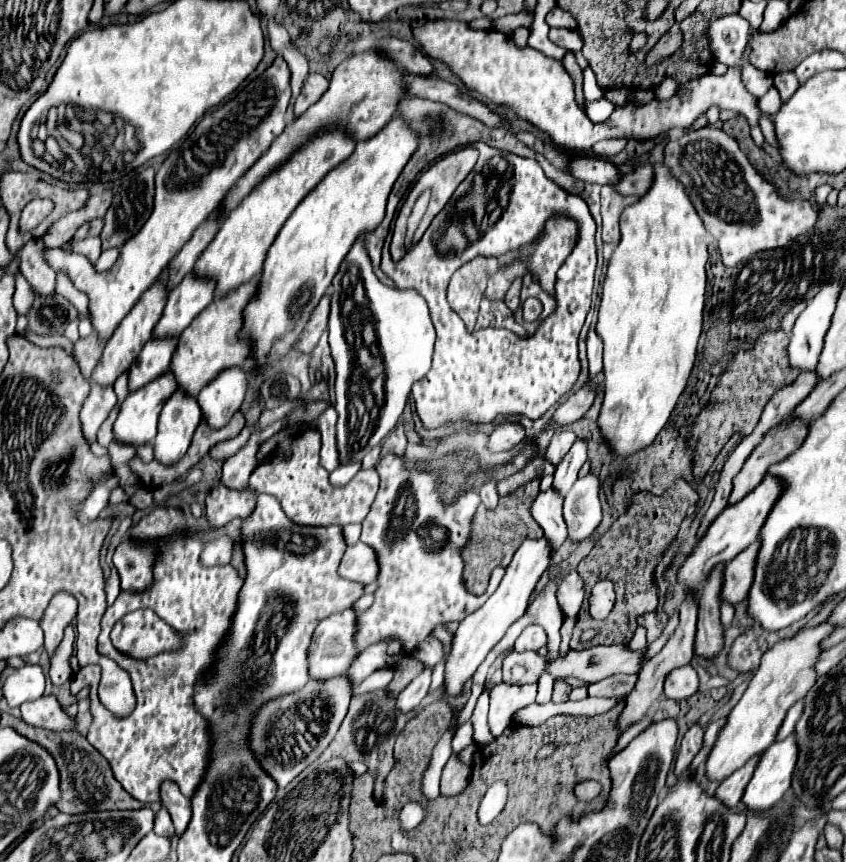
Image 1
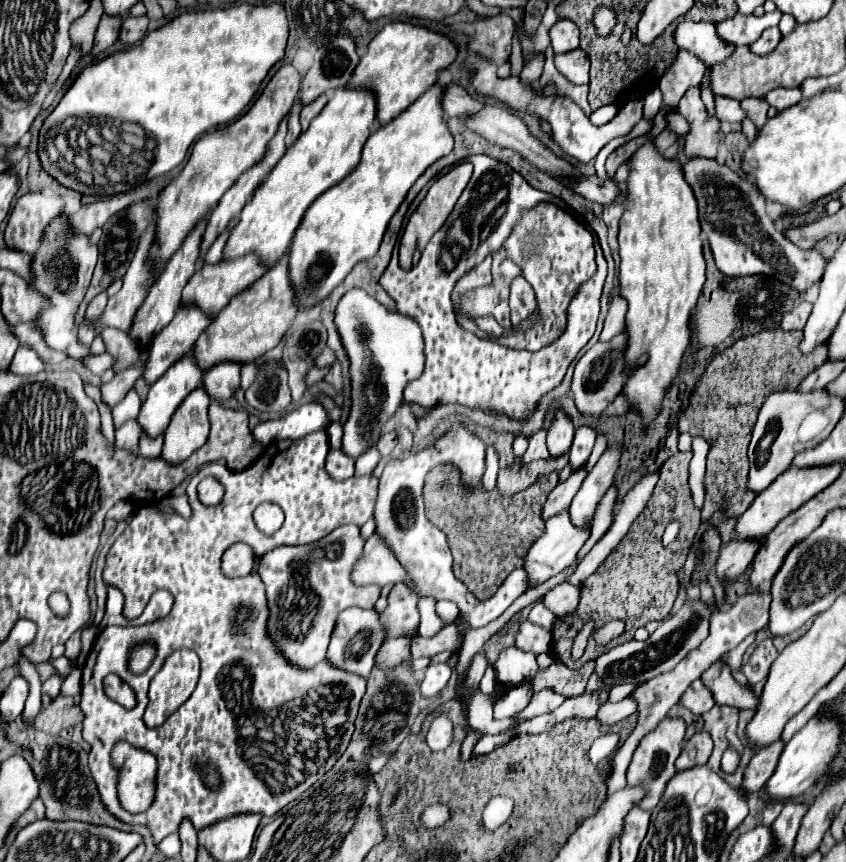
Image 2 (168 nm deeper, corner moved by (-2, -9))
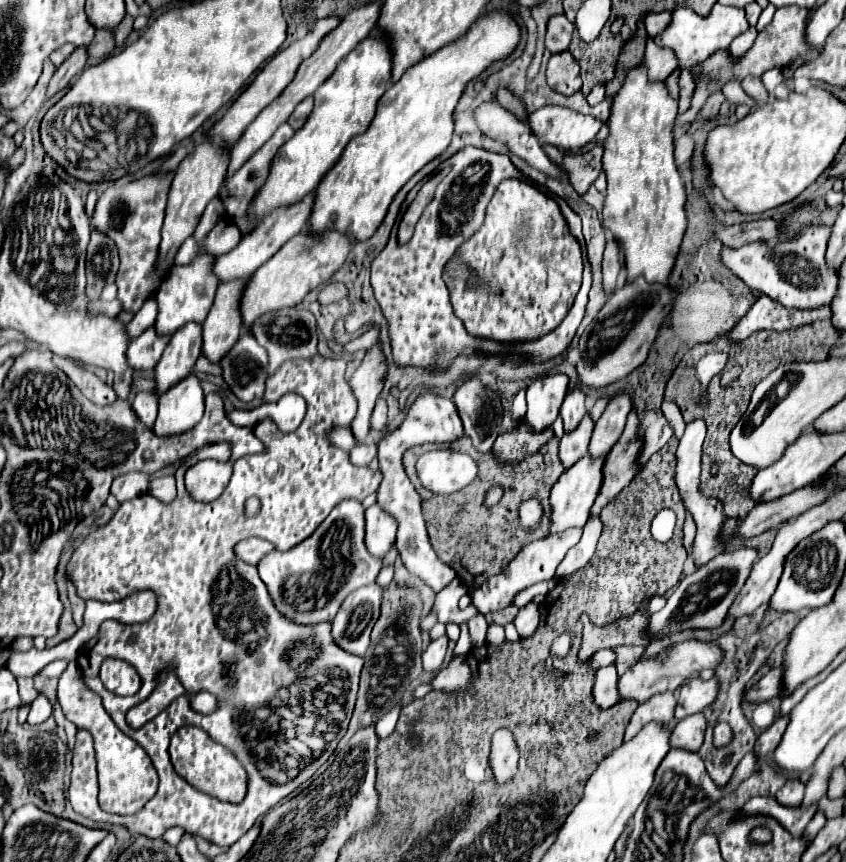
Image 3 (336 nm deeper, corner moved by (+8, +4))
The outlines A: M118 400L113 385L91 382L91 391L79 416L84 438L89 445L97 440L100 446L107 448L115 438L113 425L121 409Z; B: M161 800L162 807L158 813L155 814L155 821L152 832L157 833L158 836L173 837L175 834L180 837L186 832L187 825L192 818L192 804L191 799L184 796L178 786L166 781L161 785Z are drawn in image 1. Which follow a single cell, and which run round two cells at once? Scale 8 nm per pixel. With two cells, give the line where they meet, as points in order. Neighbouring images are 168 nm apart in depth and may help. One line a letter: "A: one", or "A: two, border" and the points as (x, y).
A: two, border (117, 404), (101, 422), (96, 434), (97, 439)
B: two, border (162, 806), (167, 810), (175, 833)

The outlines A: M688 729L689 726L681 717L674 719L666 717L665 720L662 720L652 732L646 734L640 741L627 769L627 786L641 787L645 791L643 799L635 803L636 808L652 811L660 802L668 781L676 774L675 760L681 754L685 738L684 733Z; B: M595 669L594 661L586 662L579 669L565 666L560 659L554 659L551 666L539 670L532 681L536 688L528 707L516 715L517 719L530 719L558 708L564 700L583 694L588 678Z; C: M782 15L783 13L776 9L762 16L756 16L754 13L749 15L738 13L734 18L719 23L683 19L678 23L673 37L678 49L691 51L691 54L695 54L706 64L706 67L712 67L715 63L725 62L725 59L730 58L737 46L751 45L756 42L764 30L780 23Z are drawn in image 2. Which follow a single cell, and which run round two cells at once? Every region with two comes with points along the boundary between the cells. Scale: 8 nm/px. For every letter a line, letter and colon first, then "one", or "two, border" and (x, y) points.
A: one
B: two, border (536, 689), (538, 687), (550, 686), (565, 698)
C: two, border (715, 23), (716, 32), (736, 47)

